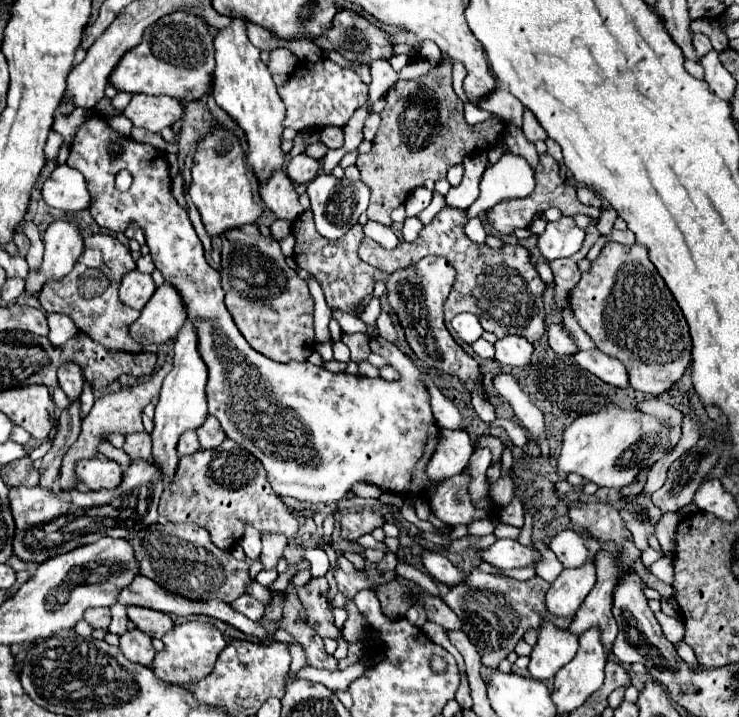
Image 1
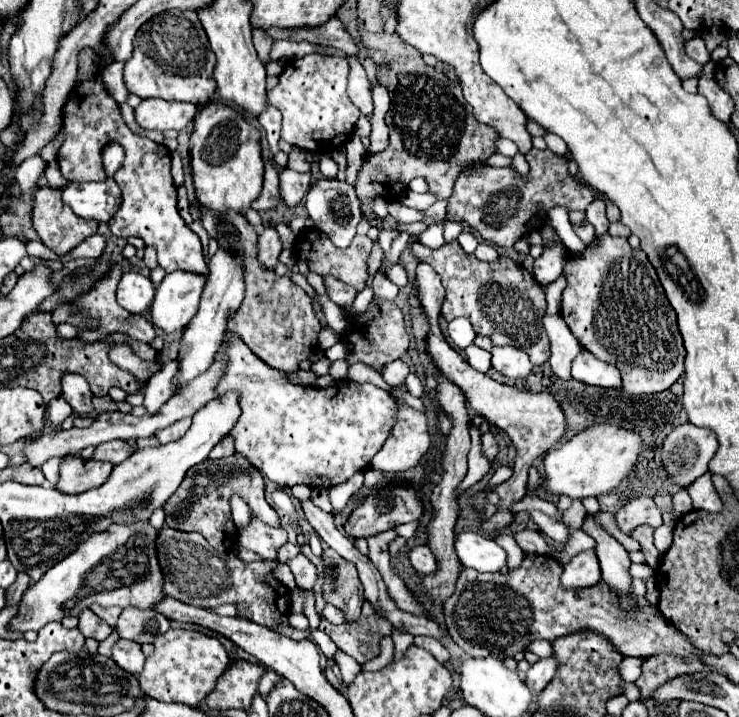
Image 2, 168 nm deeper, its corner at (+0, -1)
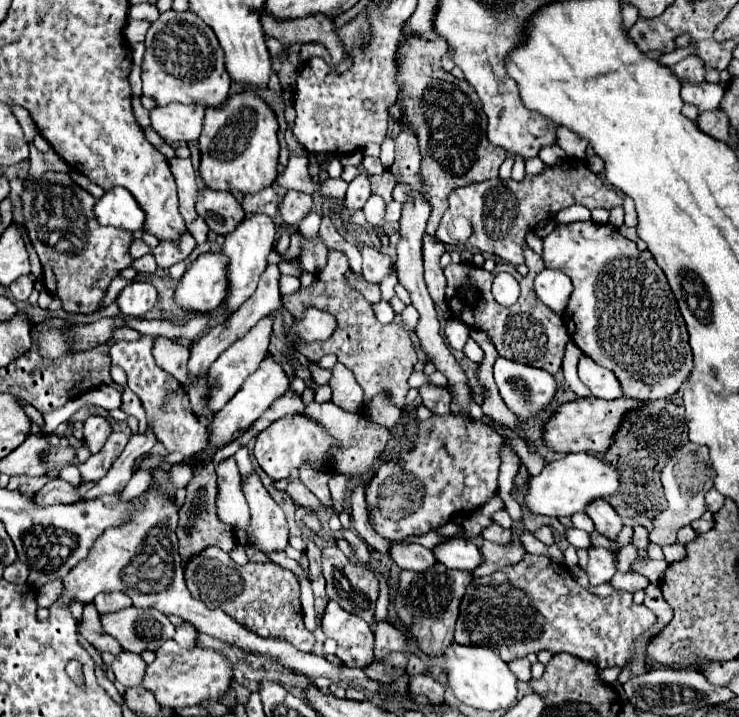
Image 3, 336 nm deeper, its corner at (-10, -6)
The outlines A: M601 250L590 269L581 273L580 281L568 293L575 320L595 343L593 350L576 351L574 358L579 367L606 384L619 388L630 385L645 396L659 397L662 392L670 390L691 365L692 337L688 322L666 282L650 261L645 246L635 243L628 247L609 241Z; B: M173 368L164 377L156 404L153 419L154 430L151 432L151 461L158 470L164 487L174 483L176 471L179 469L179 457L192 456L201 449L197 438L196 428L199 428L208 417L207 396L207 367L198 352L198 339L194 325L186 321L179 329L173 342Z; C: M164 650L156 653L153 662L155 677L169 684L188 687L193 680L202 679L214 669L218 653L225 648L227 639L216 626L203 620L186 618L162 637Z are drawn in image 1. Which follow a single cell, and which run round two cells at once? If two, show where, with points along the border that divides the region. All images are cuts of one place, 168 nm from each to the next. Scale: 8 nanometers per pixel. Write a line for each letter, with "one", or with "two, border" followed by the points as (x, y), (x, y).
A: two, border (595, 347), (613, 356), (625, 367), (629, 384)
B: two, border (195, 431), (193, 429), (186, 430), (177, 439), (176, 450), (179, 456)
C: one

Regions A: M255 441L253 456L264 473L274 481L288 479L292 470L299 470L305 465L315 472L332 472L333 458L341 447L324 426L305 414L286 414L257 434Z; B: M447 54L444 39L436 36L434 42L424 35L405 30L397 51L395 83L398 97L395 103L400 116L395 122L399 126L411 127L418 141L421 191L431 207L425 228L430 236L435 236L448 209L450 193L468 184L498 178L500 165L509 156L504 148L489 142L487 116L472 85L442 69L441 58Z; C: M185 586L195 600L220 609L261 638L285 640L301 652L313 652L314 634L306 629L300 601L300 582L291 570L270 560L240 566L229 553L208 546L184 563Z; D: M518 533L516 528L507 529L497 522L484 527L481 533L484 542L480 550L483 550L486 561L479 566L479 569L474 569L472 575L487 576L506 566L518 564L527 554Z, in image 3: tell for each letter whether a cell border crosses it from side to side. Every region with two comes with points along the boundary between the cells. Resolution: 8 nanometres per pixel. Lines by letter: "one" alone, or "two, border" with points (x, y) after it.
A: one
B: one
C: one
D: two, border (511, 529), (510, 538), (505, 543), (484, 540)

